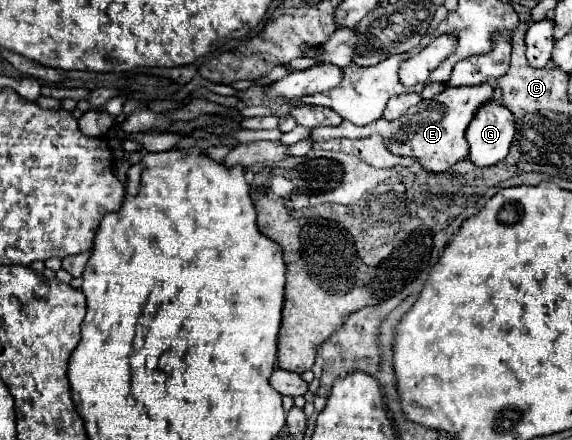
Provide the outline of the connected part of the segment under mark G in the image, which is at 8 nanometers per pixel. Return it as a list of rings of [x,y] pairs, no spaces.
[[[491,100],[479,108],[467,128],[465,138],[471,146],[469,160],[481,168],[493,166],[509,154],[509,148],[513,144],[513,114],[505,106]]]

